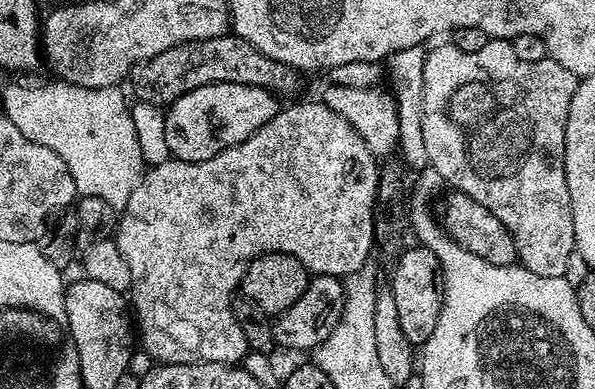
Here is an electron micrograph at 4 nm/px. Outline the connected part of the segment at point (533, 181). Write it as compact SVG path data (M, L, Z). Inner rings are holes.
M489 39L487 46L467 54L467 50L459 50L452 42L445 42L438 48L429 48L425 54L423 66L423 142L427 145L429 167L441 175L442 181L450 189L467 194L467 198L475 198L479 206L487 206L503 226L511 234L515 242L517 259L520 267L531 274L543 274L543 278L564 276L567 270L567 258L575 251L575 218L571 214L571 194L567 190L567 174L565 173L565 135L567 134L567 114L571 110L571 98L575 98L575 90L579 77L571 74L571 70L559 66L559 62L548 58L539 62L523 62L523 58L515 55L512 43L508 40Z

